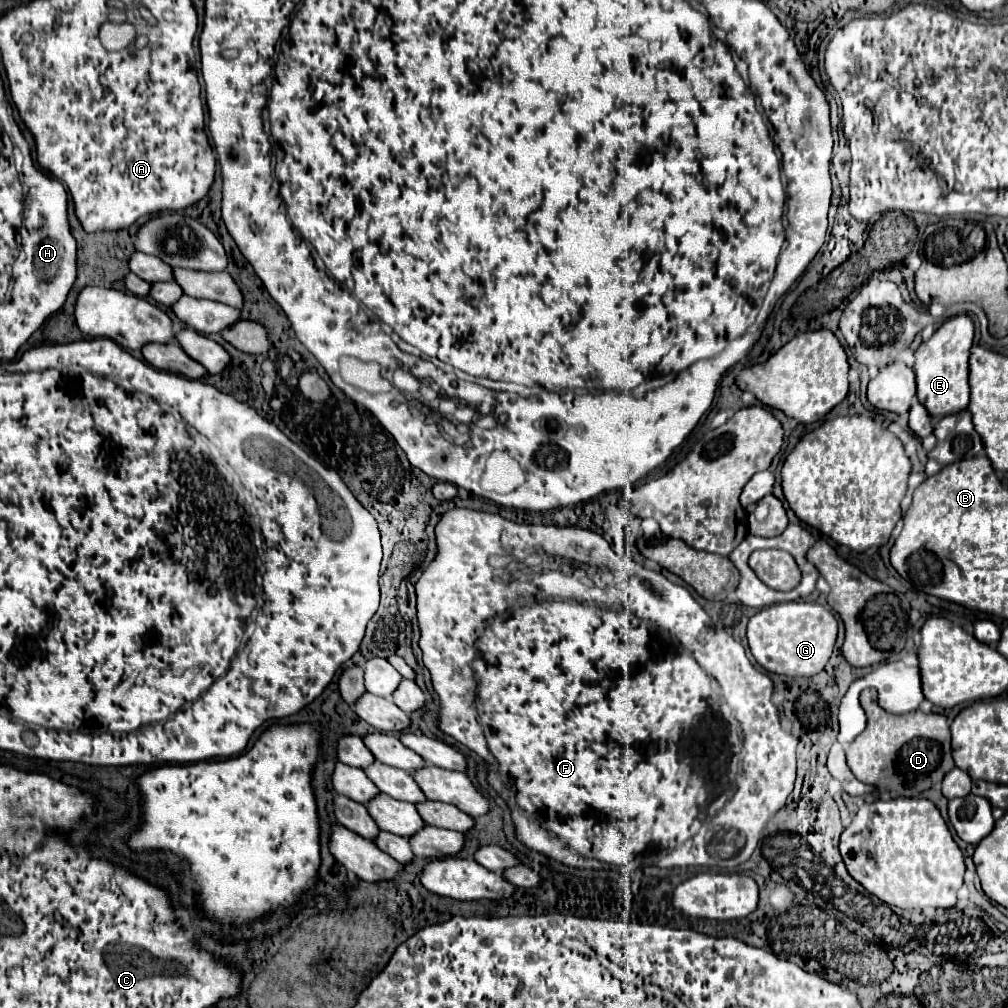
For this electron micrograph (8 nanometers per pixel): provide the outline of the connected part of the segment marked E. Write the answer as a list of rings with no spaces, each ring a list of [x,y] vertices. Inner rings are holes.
[[[957,315],[949,321],[945,321],[929,341],[921,343],[915,357],[915,375],[917,375],[917,397],[919,401],[929,409],[933,417],[945,417],[947,413],[957,413],[959,409],[965,409],[969,405],[969,355],[971,355],[971,345],[973,345],[973,321],[969,315]]]

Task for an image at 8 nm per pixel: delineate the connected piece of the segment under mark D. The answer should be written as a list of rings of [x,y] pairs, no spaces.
[[[875,689],[861,693],[861,707],[867,713],[867,727],[847,749],[847,765],[855,777],[897,797],[925,797],[947,817],[947,799],[941,795],[941,781],[955,767],[947,717],[923,713],[921,709],[907,715],[891,715],[877,705]]]

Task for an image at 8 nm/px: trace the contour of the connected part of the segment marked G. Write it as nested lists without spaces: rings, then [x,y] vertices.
[[[777,603],[761,609],[749,619],[747,639],[753,657],[767,671],[787,677],[809,677],[819,673],[833,653],[837,619],[829,608],[821,607],[819,603]]]

